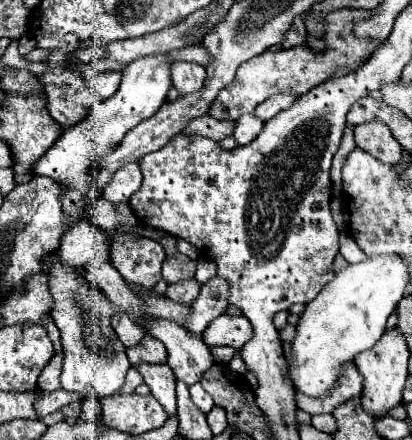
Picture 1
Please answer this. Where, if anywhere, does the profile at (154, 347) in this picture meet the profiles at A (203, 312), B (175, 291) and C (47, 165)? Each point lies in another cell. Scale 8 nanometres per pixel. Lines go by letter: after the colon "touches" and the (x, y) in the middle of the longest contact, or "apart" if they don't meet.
A: apart
B: apart
C: touches (128, 357)

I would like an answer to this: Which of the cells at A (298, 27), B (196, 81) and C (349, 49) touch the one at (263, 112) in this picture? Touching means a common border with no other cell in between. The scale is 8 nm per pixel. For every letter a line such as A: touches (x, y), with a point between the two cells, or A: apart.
A: apart
B: apart
C: touches (273, 95)

